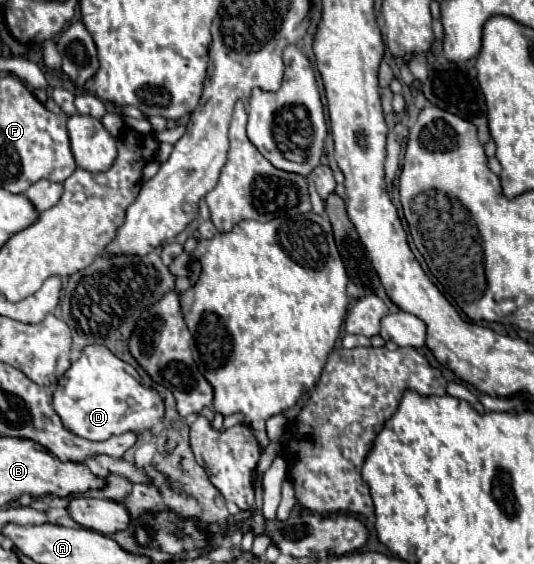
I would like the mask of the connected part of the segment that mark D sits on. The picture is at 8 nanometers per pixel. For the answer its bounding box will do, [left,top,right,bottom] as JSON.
[53,346,165,442]

